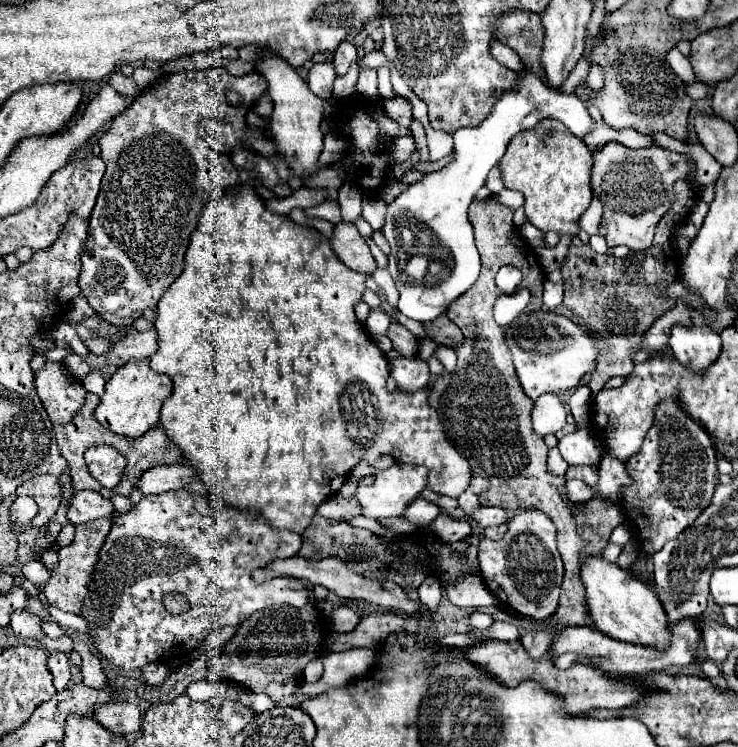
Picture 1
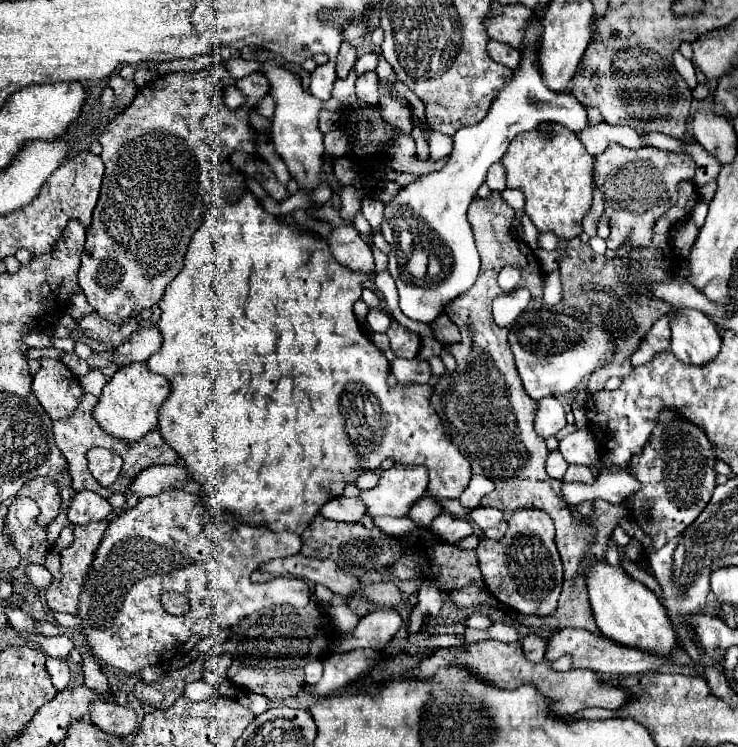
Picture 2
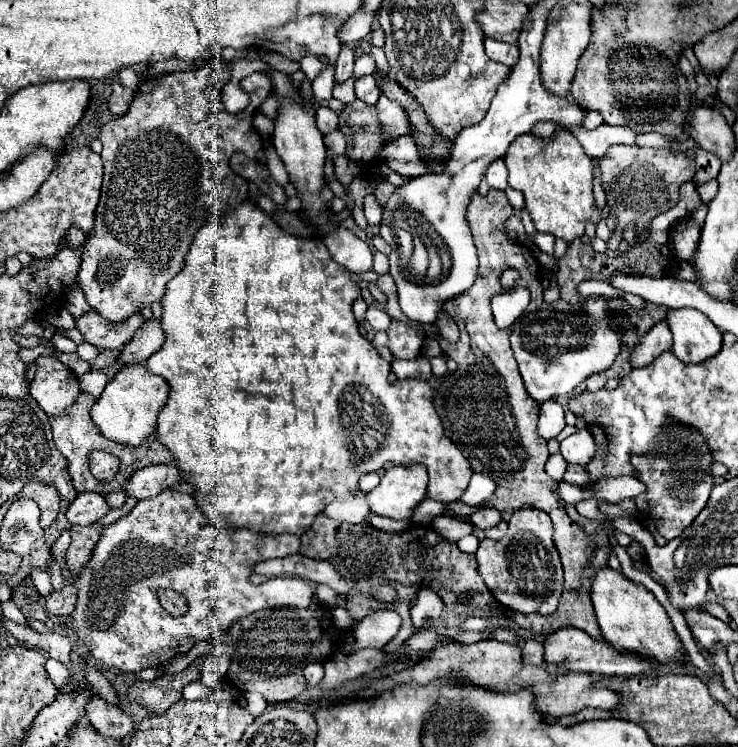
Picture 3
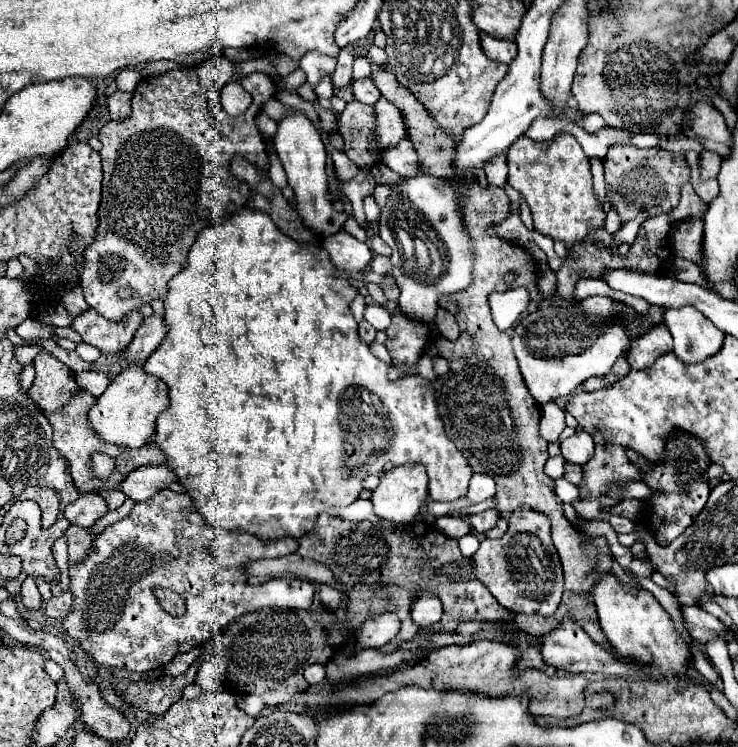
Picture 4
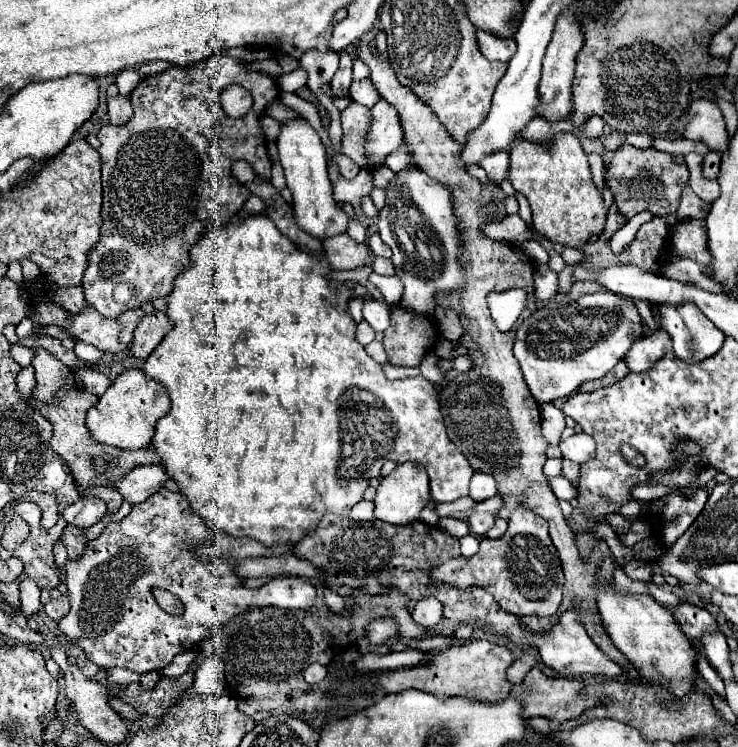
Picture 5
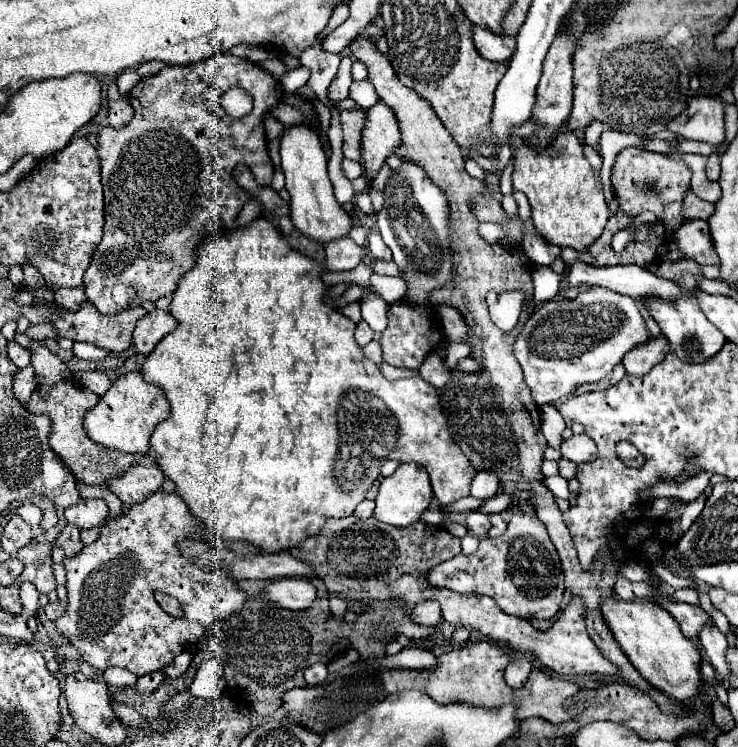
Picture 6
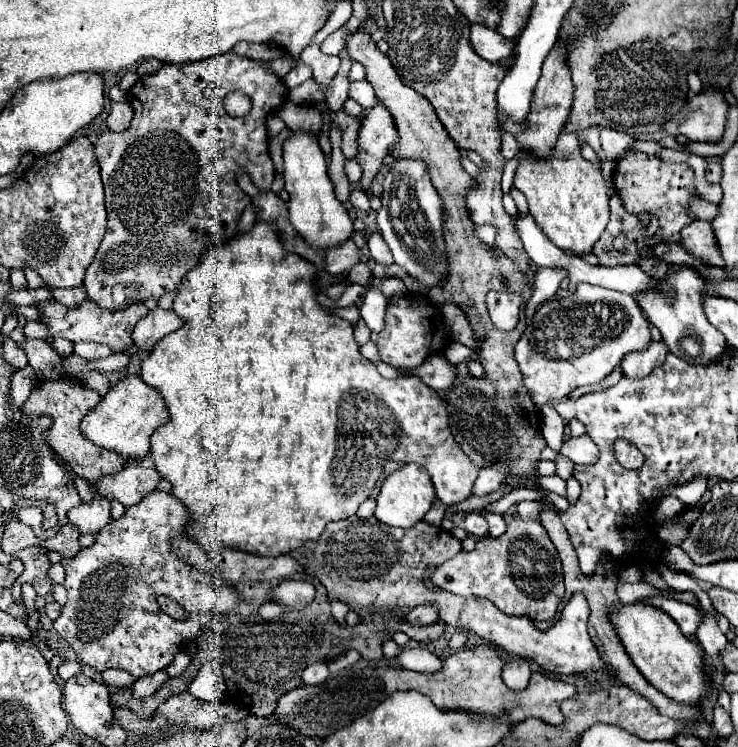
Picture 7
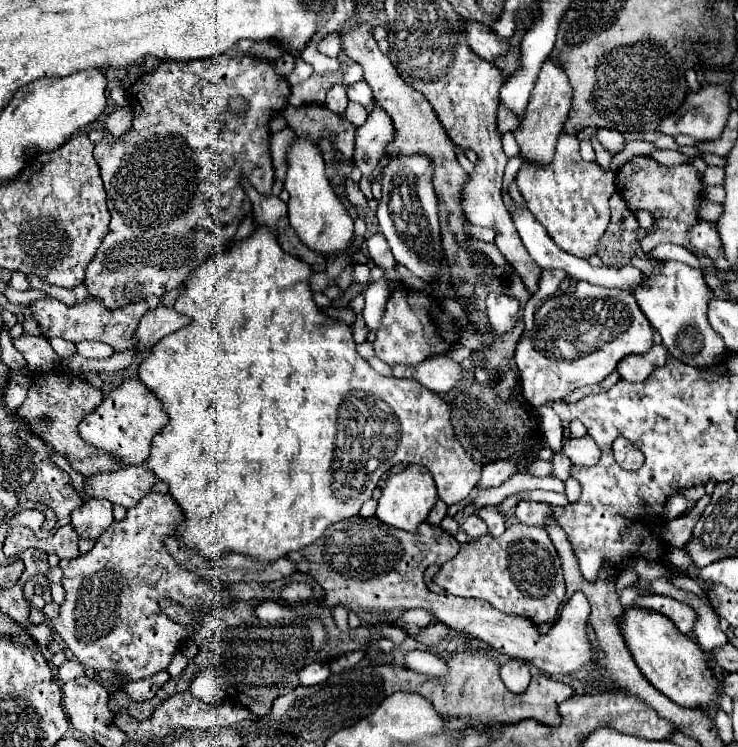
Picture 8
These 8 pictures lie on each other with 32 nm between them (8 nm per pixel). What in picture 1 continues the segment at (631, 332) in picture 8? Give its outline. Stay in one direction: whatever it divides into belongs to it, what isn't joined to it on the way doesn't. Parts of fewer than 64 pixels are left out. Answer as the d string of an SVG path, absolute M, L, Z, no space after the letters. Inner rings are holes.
M548 310L520 314L506 330L506 344L512 352L524 394L532 400L542 392L558 392L578 386L582 376L594 370L598 358L598 346L588 328Z

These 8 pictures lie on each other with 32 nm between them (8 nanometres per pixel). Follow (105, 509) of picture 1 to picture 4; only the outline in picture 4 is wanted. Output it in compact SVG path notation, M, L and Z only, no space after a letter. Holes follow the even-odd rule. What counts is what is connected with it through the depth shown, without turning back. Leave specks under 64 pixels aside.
M88 492L88 494L80 494L78 500L72 502L64 510L64 516L68 518L70 524L78 524L78 526L90 528L106 512L108 512L106 500L100 494L96 494L96 492Z

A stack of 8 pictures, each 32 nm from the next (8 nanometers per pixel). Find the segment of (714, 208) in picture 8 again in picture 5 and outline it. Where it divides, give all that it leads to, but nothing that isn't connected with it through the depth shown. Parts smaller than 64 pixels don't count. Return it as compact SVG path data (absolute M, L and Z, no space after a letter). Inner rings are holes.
M686 184L684 190L682 190L682 200L680 200L676 218L680 218L680 220L684 220L684 218L704 218L708 214L708 208L710 208L710 204L704 202L704 200L700 200L692 192L690 184Z

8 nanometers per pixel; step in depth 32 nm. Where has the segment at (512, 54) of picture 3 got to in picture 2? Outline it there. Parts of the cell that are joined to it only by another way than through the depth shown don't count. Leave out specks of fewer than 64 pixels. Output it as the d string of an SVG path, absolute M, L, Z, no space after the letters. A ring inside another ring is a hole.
M492 40L492 44L488 44L488 54L492 56L492 60L496 60L496 62L512 68L512 70L516 70L520 66L520 54L504 42Z

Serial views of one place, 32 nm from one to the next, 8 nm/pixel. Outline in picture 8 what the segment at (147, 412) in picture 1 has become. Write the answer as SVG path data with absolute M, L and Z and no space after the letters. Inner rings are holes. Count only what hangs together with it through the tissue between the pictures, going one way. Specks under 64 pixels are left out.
M130 378L130 380L124 380L110 394L106 394L102 404L80 422L78 430L88 444L102 448L106 452L112 452L116 458L122 460L122 464L138 466L150 454L152 436L160 432L160 428L164 428L166 424L168 424L168 416L158 396L150 392L138 378L136 380Z

